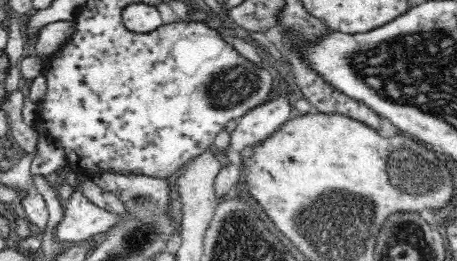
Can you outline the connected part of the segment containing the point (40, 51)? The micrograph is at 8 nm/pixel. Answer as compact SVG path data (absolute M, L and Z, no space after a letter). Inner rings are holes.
M68 20L55 21L42 27L34 45L37 56L43 62L48 61L51 56L60 51L64 43L68 43L73 31L74 24Z

